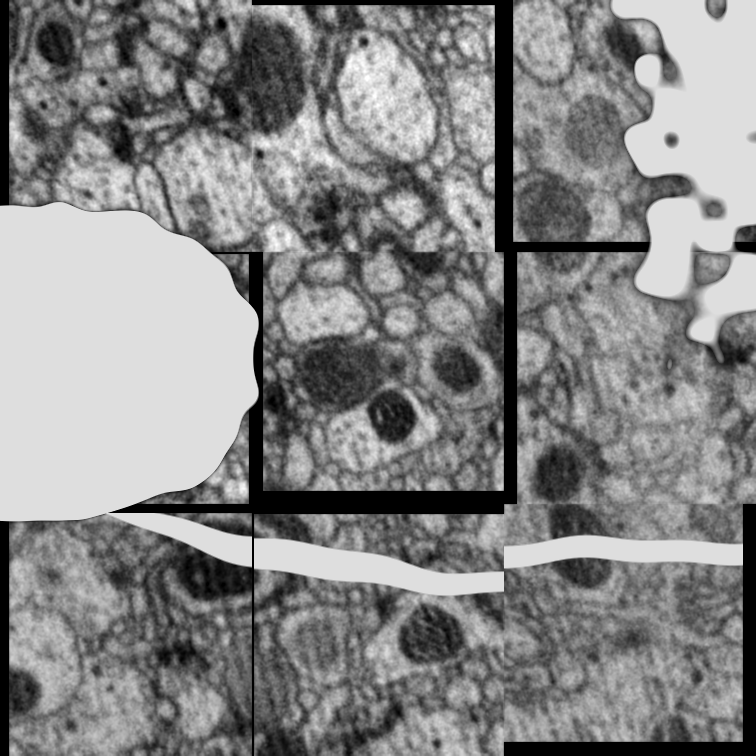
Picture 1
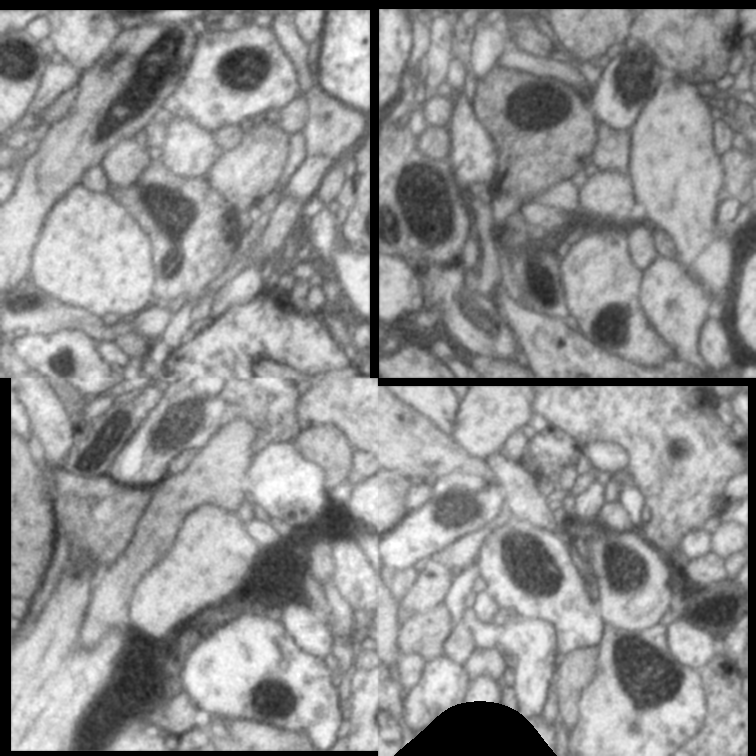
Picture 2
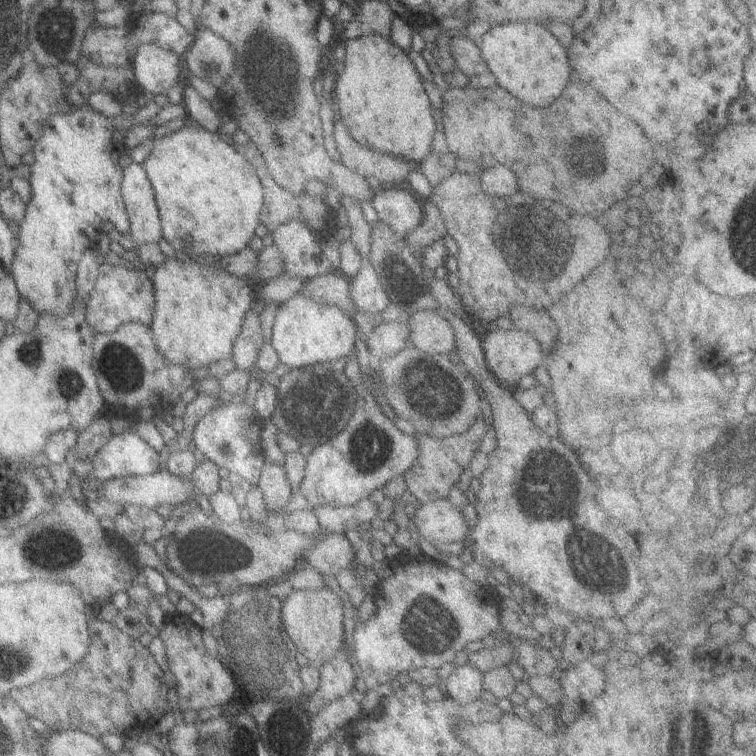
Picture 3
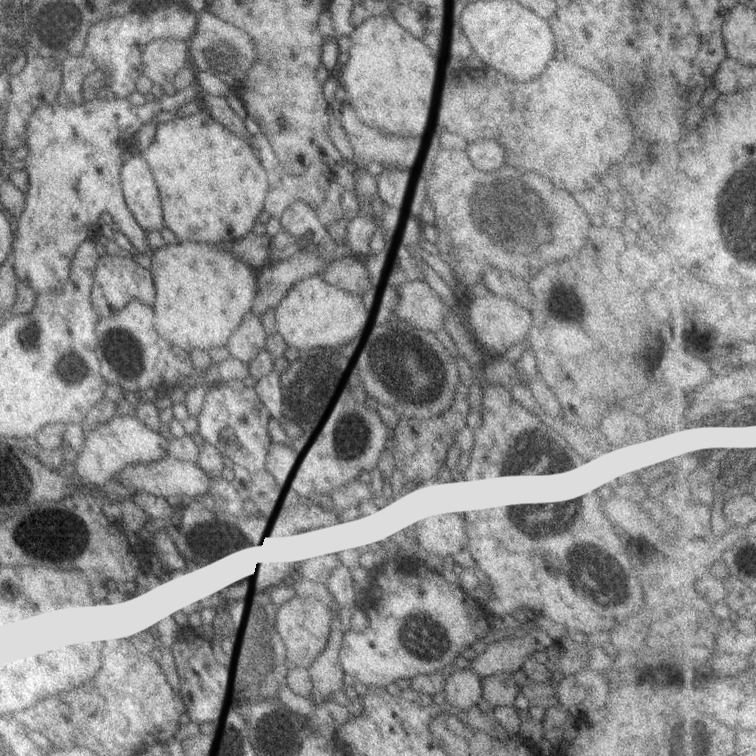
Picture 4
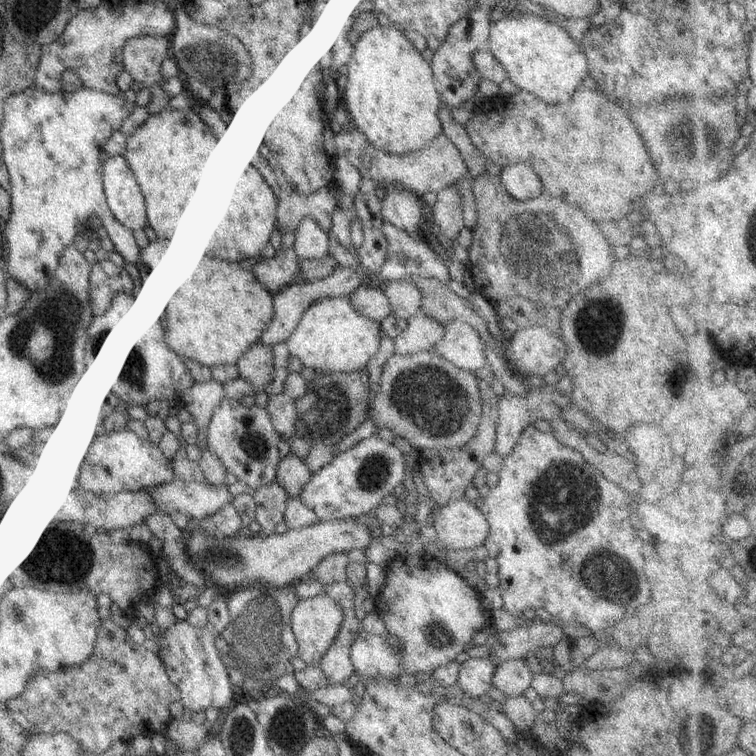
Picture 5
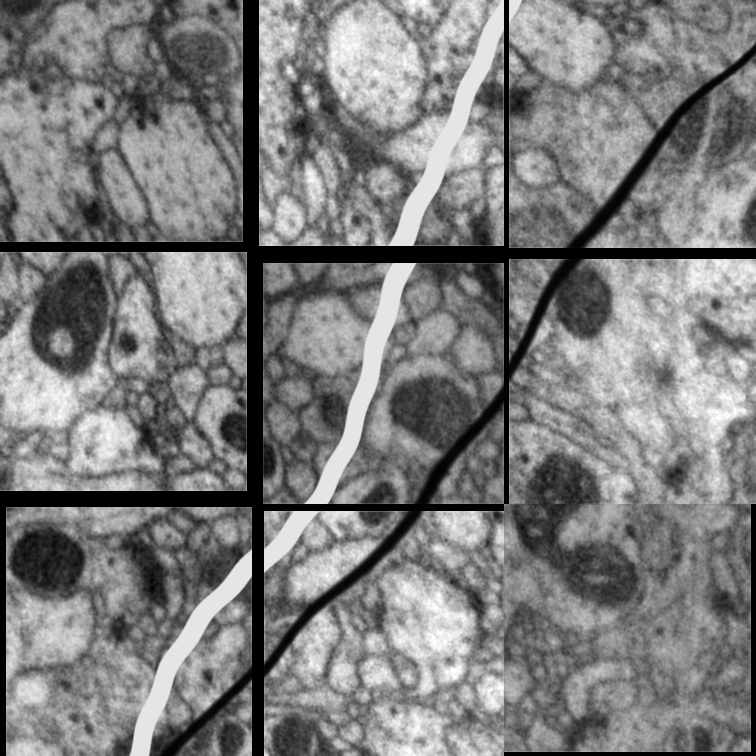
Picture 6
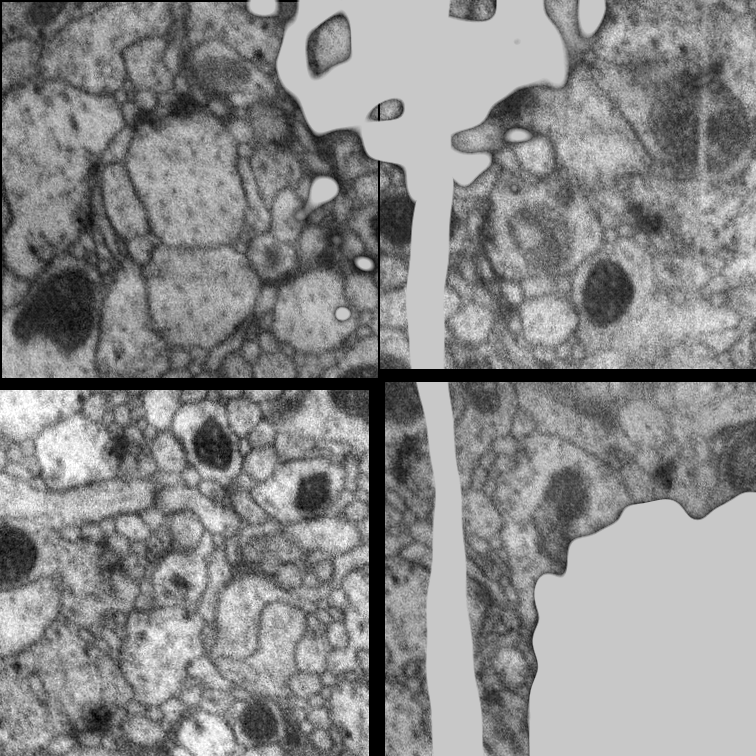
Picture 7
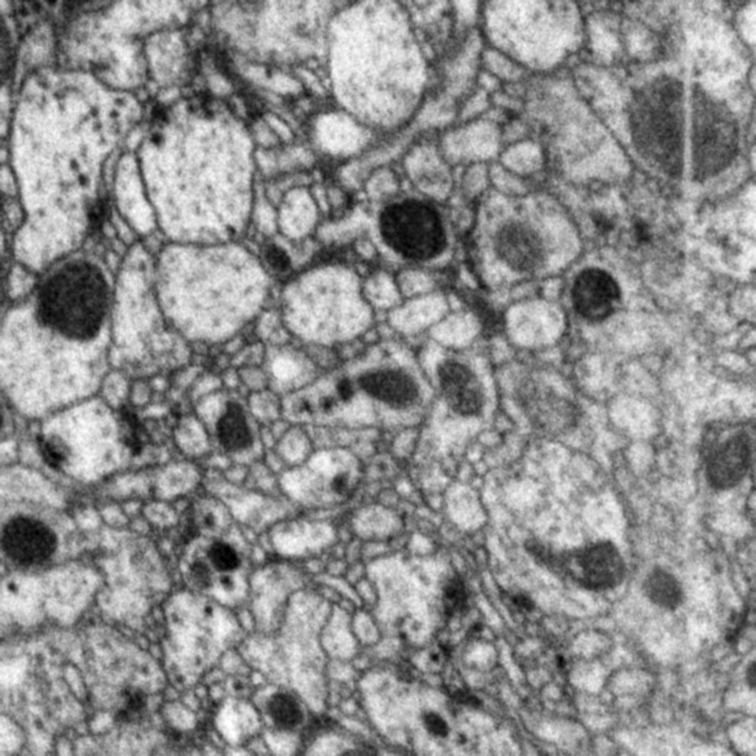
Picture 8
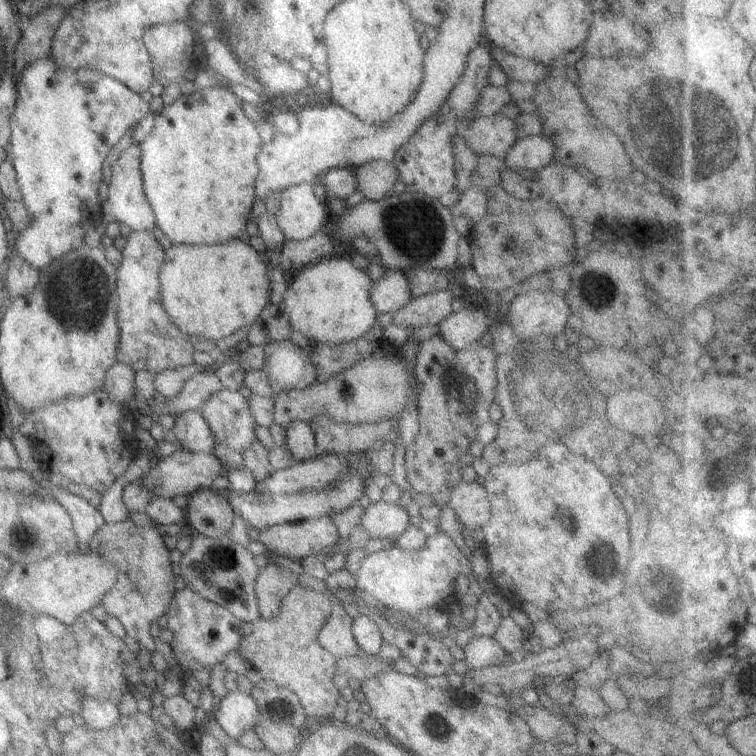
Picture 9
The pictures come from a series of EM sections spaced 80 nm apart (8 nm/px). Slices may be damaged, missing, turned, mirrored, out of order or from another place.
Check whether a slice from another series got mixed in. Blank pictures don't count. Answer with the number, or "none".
2

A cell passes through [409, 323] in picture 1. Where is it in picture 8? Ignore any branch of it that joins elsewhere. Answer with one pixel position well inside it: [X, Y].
[410, 318]

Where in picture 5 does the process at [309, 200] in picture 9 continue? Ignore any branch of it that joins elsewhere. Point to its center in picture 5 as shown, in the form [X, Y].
[310, 241]

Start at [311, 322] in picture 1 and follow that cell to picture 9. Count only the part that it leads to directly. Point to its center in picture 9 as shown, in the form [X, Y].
[329, 302]

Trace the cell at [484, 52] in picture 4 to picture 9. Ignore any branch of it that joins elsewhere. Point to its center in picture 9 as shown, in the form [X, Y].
[525, 14]

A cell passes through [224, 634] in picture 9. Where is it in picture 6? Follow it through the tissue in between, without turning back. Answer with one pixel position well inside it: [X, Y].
[204, 674]

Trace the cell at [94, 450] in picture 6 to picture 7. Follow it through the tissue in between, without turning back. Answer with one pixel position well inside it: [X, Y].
[74, 453]

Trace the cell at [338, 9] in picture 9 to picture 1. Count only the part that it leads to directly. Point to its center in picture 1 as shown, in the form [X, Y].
[384, 98]

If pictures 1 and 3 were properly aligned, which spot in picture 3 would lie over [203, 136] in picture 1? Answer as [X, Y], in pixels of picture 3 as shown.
[198, 141]

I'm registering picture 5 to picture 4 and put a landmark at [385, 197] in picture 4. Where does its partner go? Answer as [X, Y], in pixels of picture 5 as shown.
[391, 223]

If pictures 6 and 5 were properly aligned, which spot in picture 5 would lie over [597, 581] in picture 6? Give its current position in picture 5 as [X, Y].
[602, 584]

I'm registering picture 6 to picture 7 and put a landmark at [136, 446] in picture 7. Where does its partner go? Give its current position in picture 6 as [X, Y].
[161, 431]

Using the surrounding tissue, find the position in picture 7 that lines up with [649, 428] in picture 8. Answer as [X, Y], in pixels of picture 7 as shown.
[661, 432]

